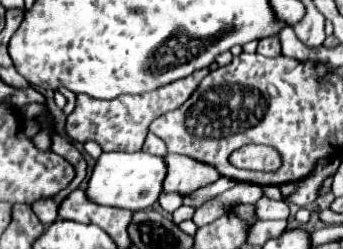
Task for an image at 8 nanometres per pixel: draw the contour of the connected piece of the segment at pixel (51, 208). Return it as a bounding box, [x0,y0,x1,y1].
[32,189,70,227]

